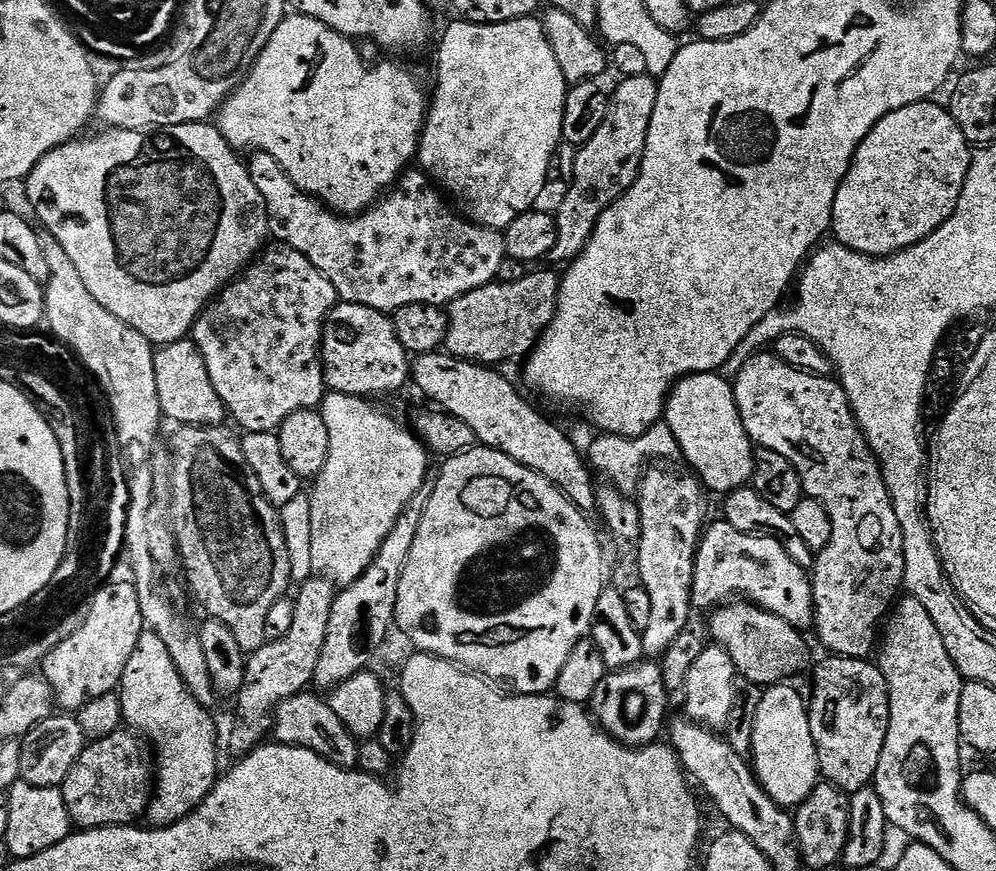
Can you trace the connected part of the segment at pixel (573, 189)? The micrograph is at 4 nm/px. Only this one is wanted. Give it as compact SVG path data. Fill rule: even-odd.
M628 74L616 86L612 105L606 114L606 122L598 126L598 134L590 138L576 153L574 178L568 185L566 202L556 213L558 242L554 242L551 263L567 265L582 254L584 247L598 226L598 218L615 200L622 198L640 173L646 150L646 138L650 134L650 118L654 118L654 106L658 102L660 85L657 77L647 74Z

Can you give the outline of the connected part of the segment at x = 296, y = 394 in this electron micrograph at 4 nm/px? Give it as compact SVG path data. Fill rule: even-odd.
M281 243L272 247L276 248L270 249L269 252L267 250L261 251L258 259L249 264L227 288L220 289L215 299L200 313L199 318L192 325L190 333L192 343L196 345L196 349L202 354L202 358L206 362L206 370L210 374L210 382L214 382L214 390L218 390L218 398L222 398L224 407L230 413L231 419L233 416L241 424L241 429L244 432L276 432L280 424L286 422L286 418L290 418L290 414L319 409L326 395L322 341L327 318L338 303L336 288L330 282L330 278L326 278L326 274L322 274L322 270L318 270L318 266L314 266L314 262L310 262L310 258L306 258L298 250Z

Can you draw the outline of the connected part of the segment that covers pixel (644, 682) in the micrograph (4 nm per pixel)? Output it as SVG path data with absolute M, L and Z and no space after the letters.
M641 662L630 668L609 671L604 680L598 682L596 696L598 699L595 701L594 716L599 727L624 747L643 748L661 739L670 709L664 685L664 670L659 663Z

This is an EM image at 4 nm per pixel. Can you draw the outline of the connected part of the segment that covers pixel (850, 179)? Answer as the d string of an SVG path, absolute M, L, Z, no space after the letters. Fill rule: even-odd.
M921 102L919 104L911 104L902 110L894 110L890 114L886 114L886 118L879 120L874 126L874 130L870 130L870 134L862 141L859 150L856 151L856 157L852 159L850 170L846 174L843 182L840 183L840 189L834 198L830 232L831 235L836 235L833 237L839 243L844 244L850 250L861 252L867 256L892 256L896 252L903 252L904 249L914 246L918 242L922 242L930 234L934 234L954 214L954 210L962 198L962 186L966 186L966 174L970 170L973 149L969 145L966 134L962 134L962 130L952 116L951 111L945 105L943 108L942 105L936 103Z

